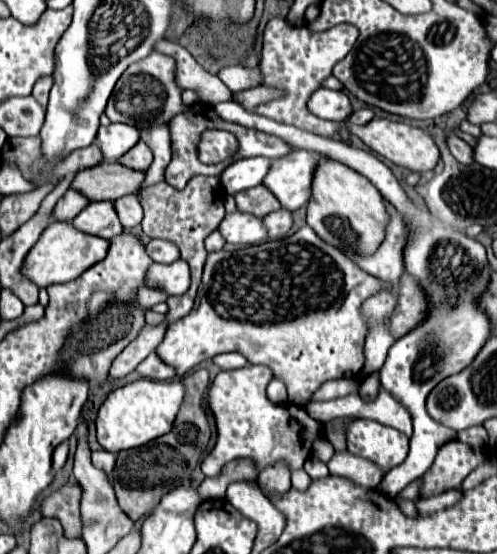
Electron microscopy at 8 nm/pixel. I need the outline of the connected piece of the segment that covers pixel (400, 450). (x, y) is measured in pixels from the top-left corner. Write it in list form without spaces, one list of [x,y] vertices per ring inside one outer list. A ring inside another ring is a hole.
[[[354,419],[346,437],[348,451],[376,461],[384,471],[400,465],[408,455],[408,437],[372,419]]]

